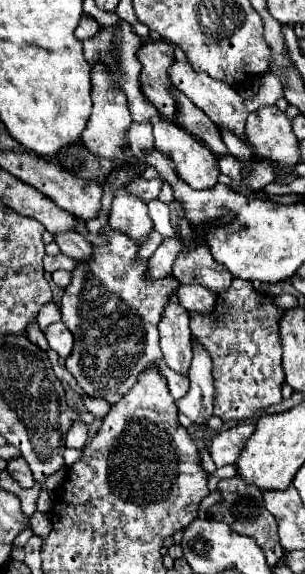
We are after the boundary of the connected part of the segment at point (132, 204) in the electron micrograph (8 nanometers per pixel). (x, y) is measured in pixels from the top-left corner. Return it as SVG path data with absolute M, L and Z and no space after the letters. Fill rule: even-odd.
M127 185L119 187L113 195L109 225L139 241L139 245L143 245L147 235L153 231L153 221L147 215L147 205L137 195L131 195Z

